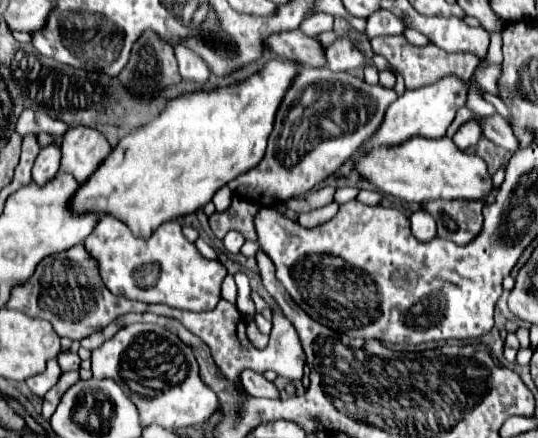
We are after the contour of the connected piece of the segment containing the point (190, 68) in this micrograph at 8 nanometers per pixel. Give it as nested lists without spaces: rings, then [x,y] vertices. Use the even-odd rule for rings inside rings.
[[[175,45],[173,49],[175,49],[175,57],[179,61],[179,73],[185,81],[195,81],[195,83],[209,81],[209,69],[201,61],[201,57],[197,57],[191,49],[187,49],[183,45]]]

